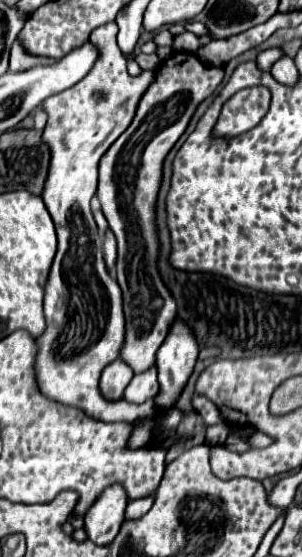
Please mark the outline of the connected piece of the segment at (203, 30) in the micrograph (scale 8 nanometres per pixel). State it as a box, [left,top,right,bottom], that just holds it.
[185,22,211,46]

